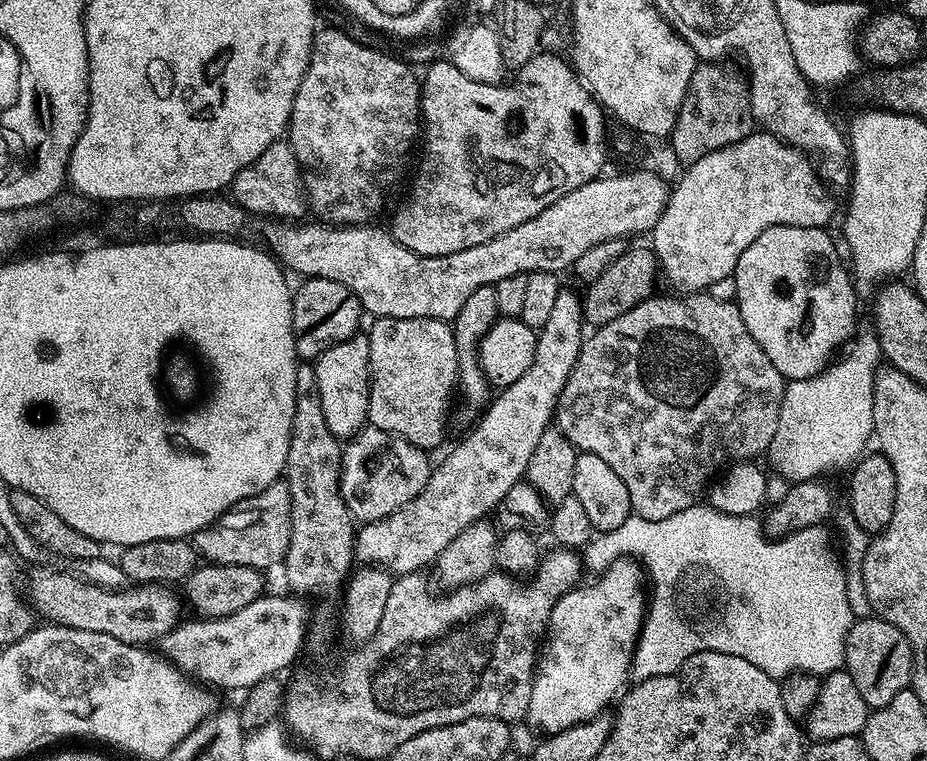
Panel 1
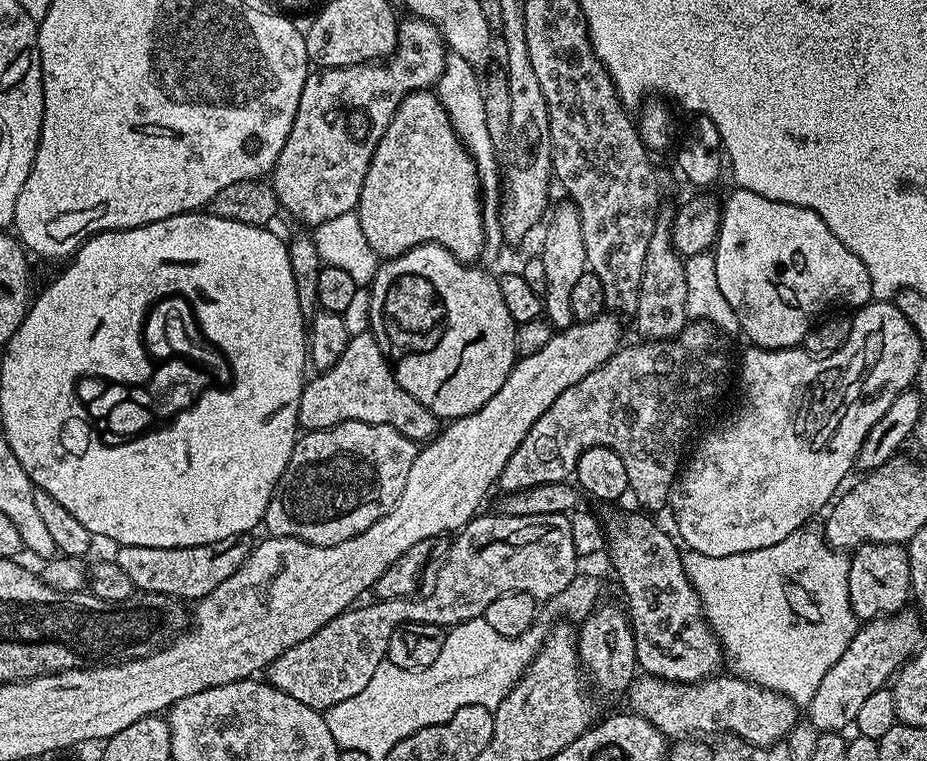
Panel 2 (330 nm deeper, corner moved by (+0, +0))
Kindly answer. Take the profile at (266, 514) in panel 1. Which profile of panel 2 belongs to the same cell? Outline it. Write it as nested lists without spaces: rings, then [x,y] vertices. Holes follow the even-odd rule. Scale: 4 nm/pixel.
[[[225,542],[222,544],[203,544],[189,548],[155,548],[154,546],[117,547],[114,562],[126,572],[133,589],[140,592],[157,592],[175,596],[185,602],[200,600],[210,590],[222,586],[230,574],[234,574],[244,565],[244,559],[250,551],[244,542]]]

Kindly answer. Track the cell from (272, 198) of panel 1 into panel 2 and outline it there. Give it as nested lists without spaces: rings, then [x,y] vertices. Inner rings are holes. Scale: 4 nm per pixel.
[[[407,19],[399,21],[396,48],[386,62],[309,71],[294,126],[270,173],[279,207],[293,221],[315,226],[353,211],[360,203],[370,158],[404,97],[431,89],[442,78],[444,37],[428,20]]]

